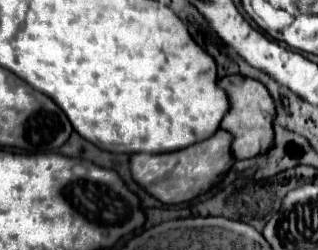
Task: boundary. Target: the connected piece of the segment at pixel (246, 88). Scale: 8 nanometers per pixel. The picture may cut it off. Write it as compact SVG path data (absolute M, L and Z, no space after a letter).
M226 75L218 79L218 87L226 91L230 109L226 117L220 123L220 129L228 131L232 135L232 155L234 159L250 159L256 157L258 153L264 153L274 139L272 133L272 119L274 119L274 101L266 87L254 79L242 77L242 75Z

